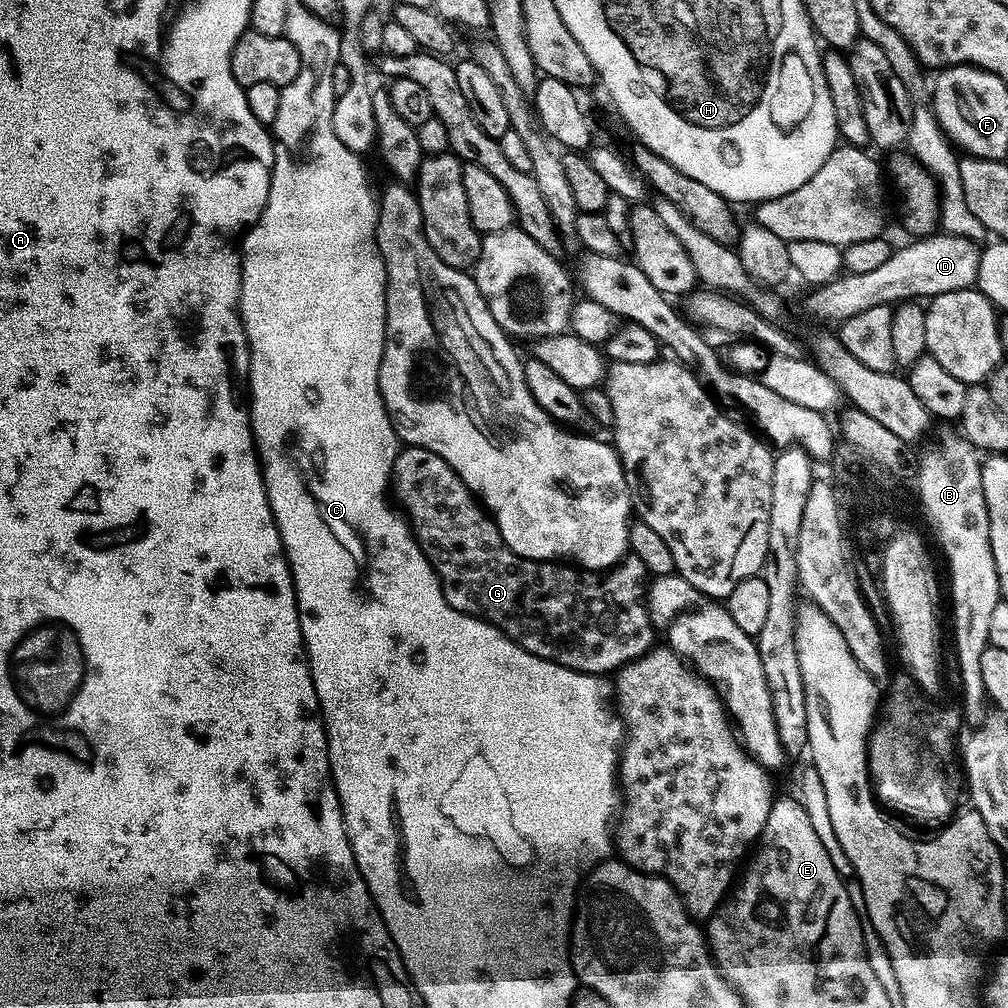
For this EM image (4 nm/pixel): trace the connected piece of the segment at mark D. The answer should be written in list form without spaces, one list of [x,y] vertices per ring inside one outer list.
[[[933,234],[908,240],[909,244],[897,247],[875,270],[867,274],[840,274],[828,284],[811,289],[804,300],[804,308],[816,320],[836,320],[854,318],[862,310],[871,310],[874,306],[896,306],[903,301],[919,301],[950,290],[962,290],[973,287],[978,274],[978,262],[981,245],[966,237],[947,234]]]

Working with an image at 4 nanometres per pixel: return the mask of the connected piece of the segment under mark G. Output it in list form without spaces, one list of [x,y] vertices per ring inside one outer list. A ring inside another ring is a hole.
[[[408,446],[396,455],[390,492],[440,579],[446,602],[454,606],[454,610],[462,610],[493,624],[515,644],[530,650],[530,654],[538,658],[595,676],[615,673],[653,647],[654,629],[648,613],[650,574],[646,566],[642,566],[642,558],[629,554],[615,568],[601,574],[564,562],[527,560],[514,554],[506,546],[496,521],[472,495],[462,478],[458,478],[442,457],[425,448]]]

